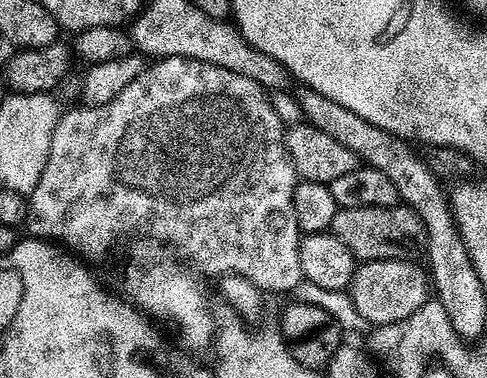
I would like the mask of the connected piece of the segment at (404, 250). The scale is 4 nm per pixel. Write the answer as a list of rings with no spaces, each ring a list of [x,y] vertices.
[[[397,204],[386,208],[346,208],[337,209],[332,221],[331,234],[338,236],[346,248],[360,262],[373,262],[379,258],[386,260],[409,260],[417,257],[416,253],[425,249],[428,237],[424,221],[410,209],[410,207]]]

